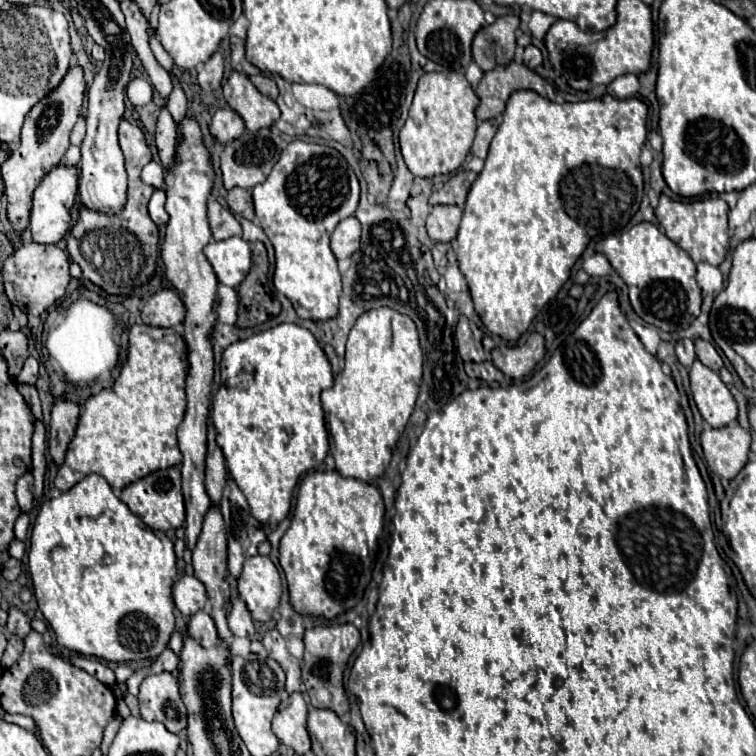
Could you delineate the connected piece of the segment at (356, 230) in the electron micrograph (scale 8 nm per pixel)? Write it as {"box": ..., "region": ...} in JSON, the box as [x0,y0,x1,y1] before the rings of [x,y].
{"box":[330,217,360,259],"region":[[[356,217],[340,221],[330,237],[330,249],[336,259],[348,259],[360,245],[360,223]]]}

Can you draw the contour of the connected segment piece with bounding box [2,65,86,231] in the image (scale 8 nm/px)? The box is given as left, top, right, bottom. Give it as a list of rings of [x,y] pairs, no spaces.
[[[68,67],[68,73],[60,81],[58,87],[54,87],[32,111],[26,115],[26,121],[22,125],[22,141],[18,149],[12,151],[10,159],[2,165],[2,179],[4,179],[4,195],[8,201],[8,219],[14,225],[16,231],[24,231],[28,227],[30,209],[32,209],[32,191],[36,189],[36,183],[40,183],[40,175],[48,171],[48,167],[56,167],[60,159],[64,157],[70,141],[70,131],[80,115],[82,99],[84,99],[84,71],[82,67]]]

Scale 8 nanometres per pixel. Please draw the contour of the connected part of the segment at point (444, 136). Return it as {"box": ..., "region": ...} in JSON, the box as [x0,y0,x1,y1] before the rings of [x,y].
{"box":[400,73,478,177],"region":[[[424,73],[418,81],[418,89],[410,105],[410,115],[400,129],[400,151],[408,169],[420,177],[454,173],[470,153],[478,127],[474,117],[476,107],[478,95],[474,93],[464,73]]]}

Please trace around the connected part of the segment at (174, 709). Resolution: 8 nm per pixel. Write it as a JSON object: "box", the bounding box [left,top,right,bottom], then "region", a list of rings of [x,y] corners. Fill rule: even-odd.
{"box":[140,673,186,733],"region":[[[158,673],[150,675],[140,685],[140,715],[146,721],[162,723],[170,733],[186,729],[186,707],[178,693],[174,675]]]}

